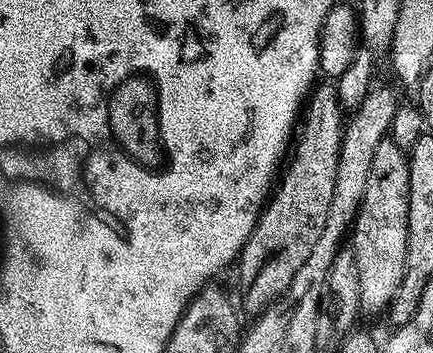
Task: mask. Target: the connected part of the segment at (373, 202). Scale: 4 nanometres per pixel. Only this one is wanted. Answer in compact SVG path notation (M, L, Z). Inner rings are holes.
M384 139L372 154L368 187L352 226L352 256L357 269L358 303L363 310L382 309L407 276L408 211L410 210L410 158L397 140Z

